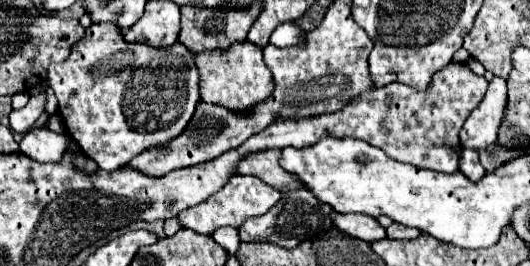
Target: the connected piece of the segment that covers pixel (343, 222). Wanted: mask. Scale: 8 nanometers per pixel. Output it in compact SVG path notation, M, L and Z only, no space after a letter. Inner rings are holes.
M335 213L335 227L355 239L361 239L361 241L367 241L367 243L375 243L375 241L381 241L387 237L385 229L369 215L355 215L355 213L347 213L347 215L341 215L341 213Z

